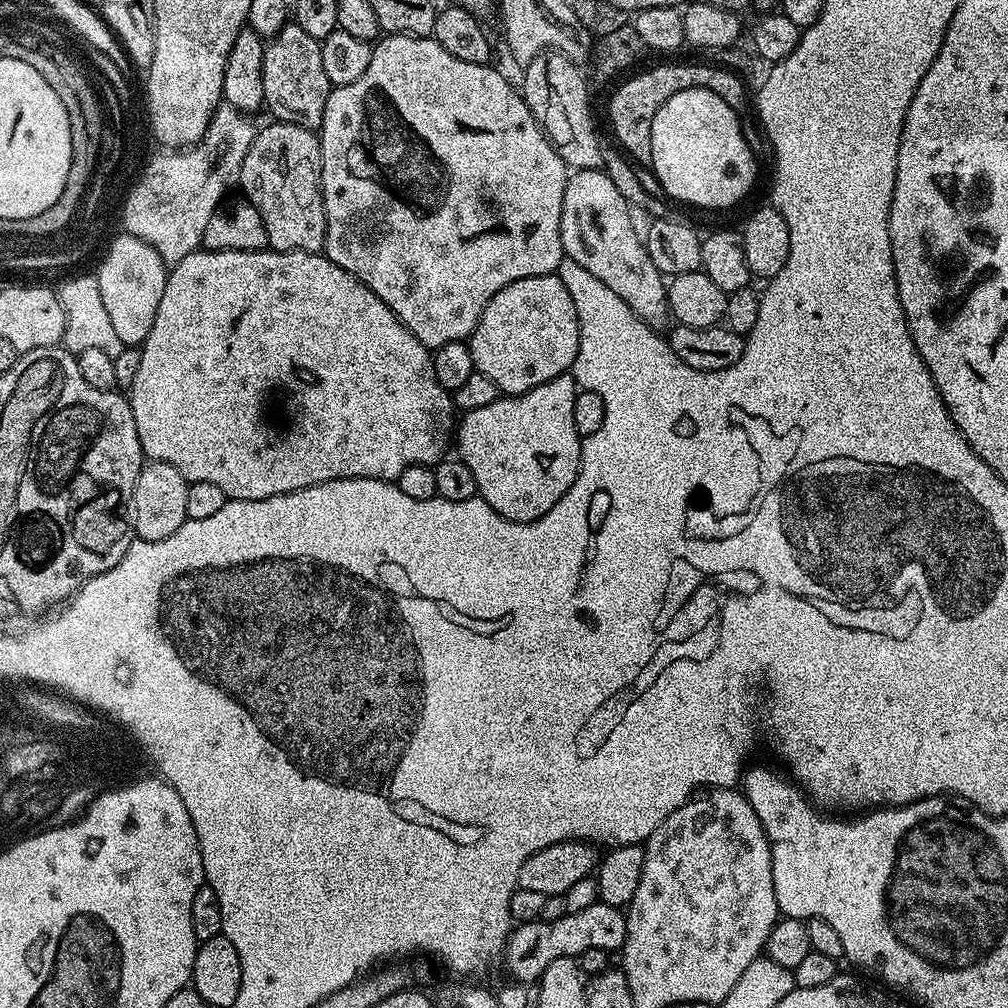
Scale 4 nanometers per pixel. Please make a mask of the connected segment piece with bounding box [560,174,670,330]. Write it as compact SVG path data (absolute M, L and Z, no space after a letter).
M572 174L566 182L566 190L562 194L562 220L560 222L560 233L562 234L562 246L564 255L569 260L578 262L582 270L590 270L594 278L602 278L626 306L635 310L636 315L641 320L648 323L648 327L653 330L663 329L664 323L669 323L670 316L668 302L666 299L666 280L654 266L650 258L645 241L636 233L636 224L632 221L633 209L628 201L618 194L618 186L610 182L604 174Z

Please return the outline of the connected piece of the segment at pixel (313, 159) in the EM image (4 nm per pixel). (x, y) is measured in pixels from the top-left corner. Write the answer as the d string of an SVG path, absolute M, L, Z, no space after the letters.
M268 122L257 131L242 162L238 188L262 214L268 248L274 252L323 253L326 238L324 192L320 189L320 137L302 126Z

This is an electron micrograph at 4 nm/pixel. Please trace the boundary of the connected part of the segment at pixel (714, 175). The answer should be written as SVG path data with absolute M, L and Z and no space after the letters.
M701 88L674 94L654 114L650 130L650 171L664 187L665 197L673 196L700 208L728 208L751 190L756 180L756 164L736 116L739 116L737 109L726 106L718 94Z

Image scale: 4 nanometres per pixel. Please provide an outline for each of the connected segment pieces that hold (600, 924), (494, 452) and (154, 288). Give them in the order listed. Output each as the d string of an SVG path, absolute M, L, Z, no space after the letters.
M597 902L578 913L568 912L562 918L557 920L536 919L517 923L513 927L504 946L504 955L502 957L503 967L508 967L508 972L513 976L513 981L524 982L520 980L539 981L540 975L550 966L550 962L555 962L558 958L574 958L582 954L582 950L606 950L609 954L616 954L623 949L624 939L626 938L626 915L621 909Z
M565 374L558 378L550 378L550 382L542 382L542 386L534 386L520 396L504 394L501 395L499 400L490 402L490 406L482 406L478 410L463 413L462 419L464 421L461 424L459 421L454 432L454 448L460 451L457 452L458 459L466 462L466 466L470 466L470 474L474 474L479 499L486 501L498 514L502 514L502 518L513 520L519 524L542 518L542 514L546 514L546 510L550 510L550 506L554 506L554 502L558 502L558 498L562 498L562 494L566 494L566 490L570 490L570 486L574 486L574 478L580 469L580 442L582 439L578 430L574 430L574 398L577 391L578 385L575 376Z
M120 234L109 243L106 251L99 261L100 272L96 276L98 286L102 290L102 302L106 306L106 315L110 317L118 338L126 346L143 345L145 338L150 334L150 326L154 326L154 314L158 314L158 302L162 302L162 290L166 290L168 281L169 265L164 259L146 242L142 242L136 236Z

